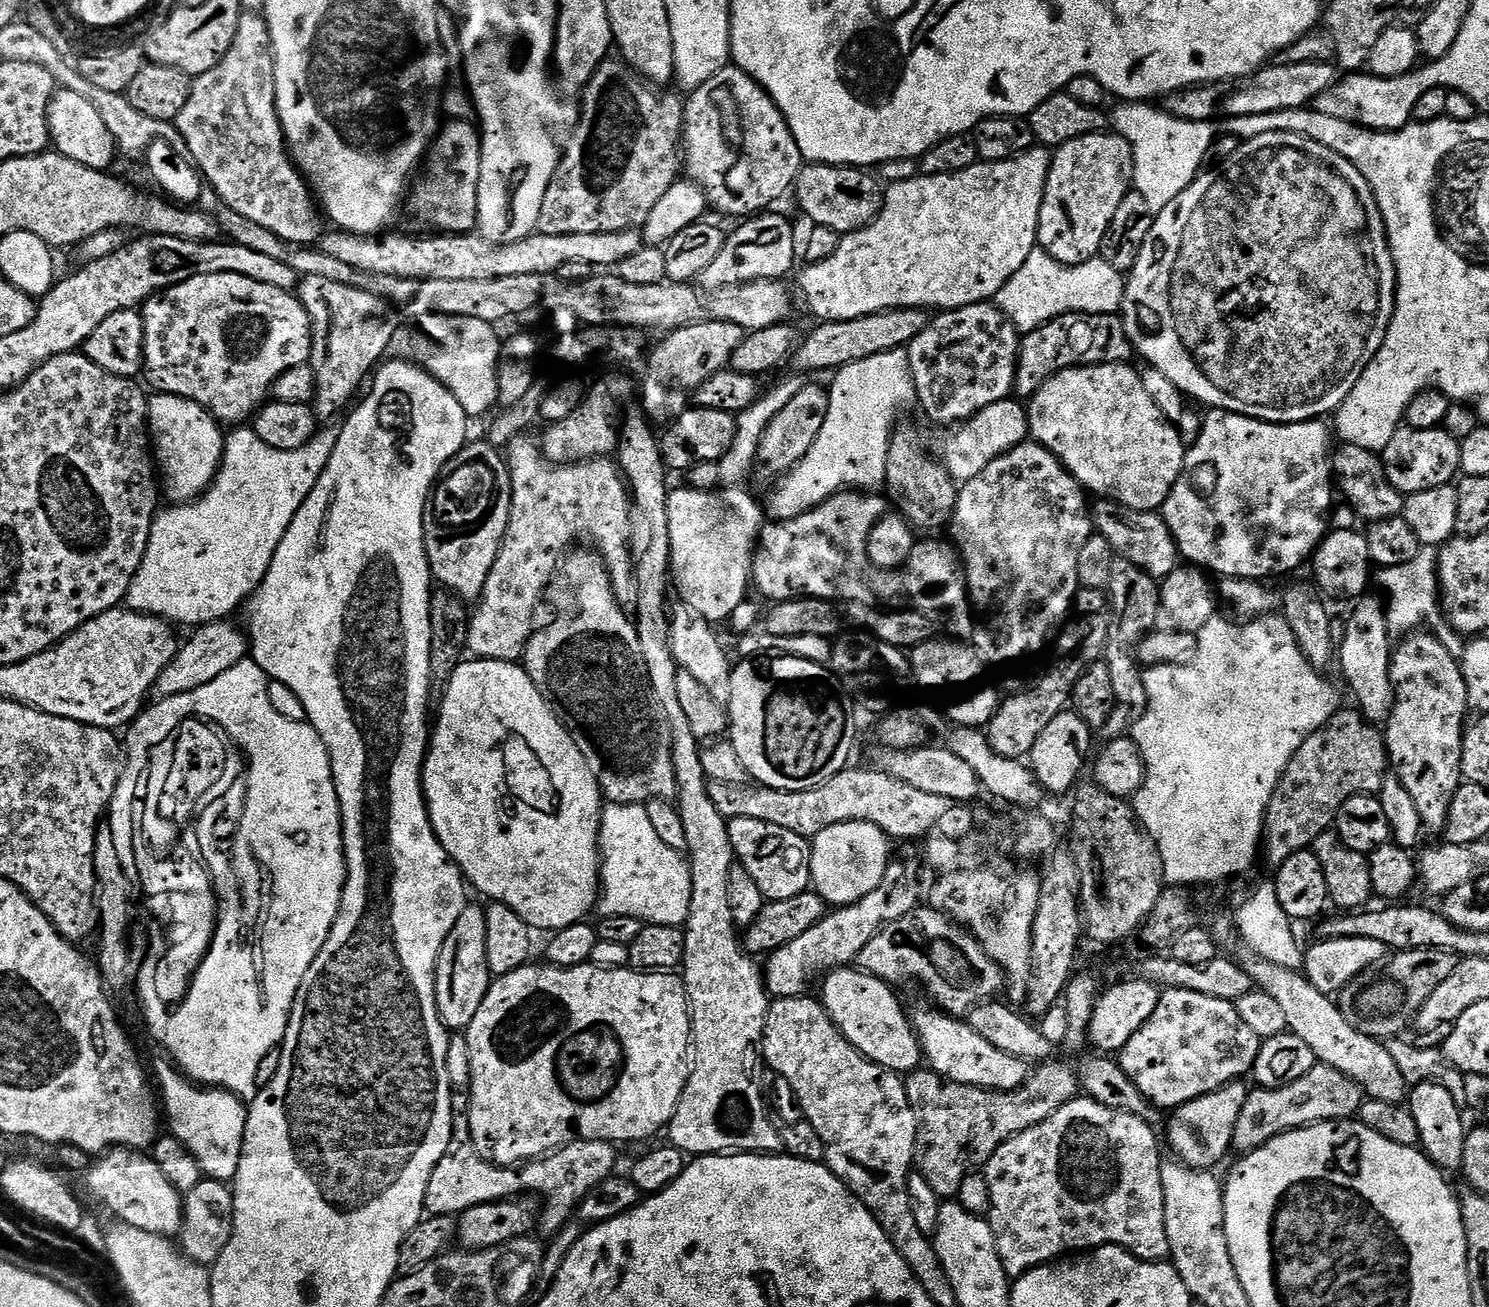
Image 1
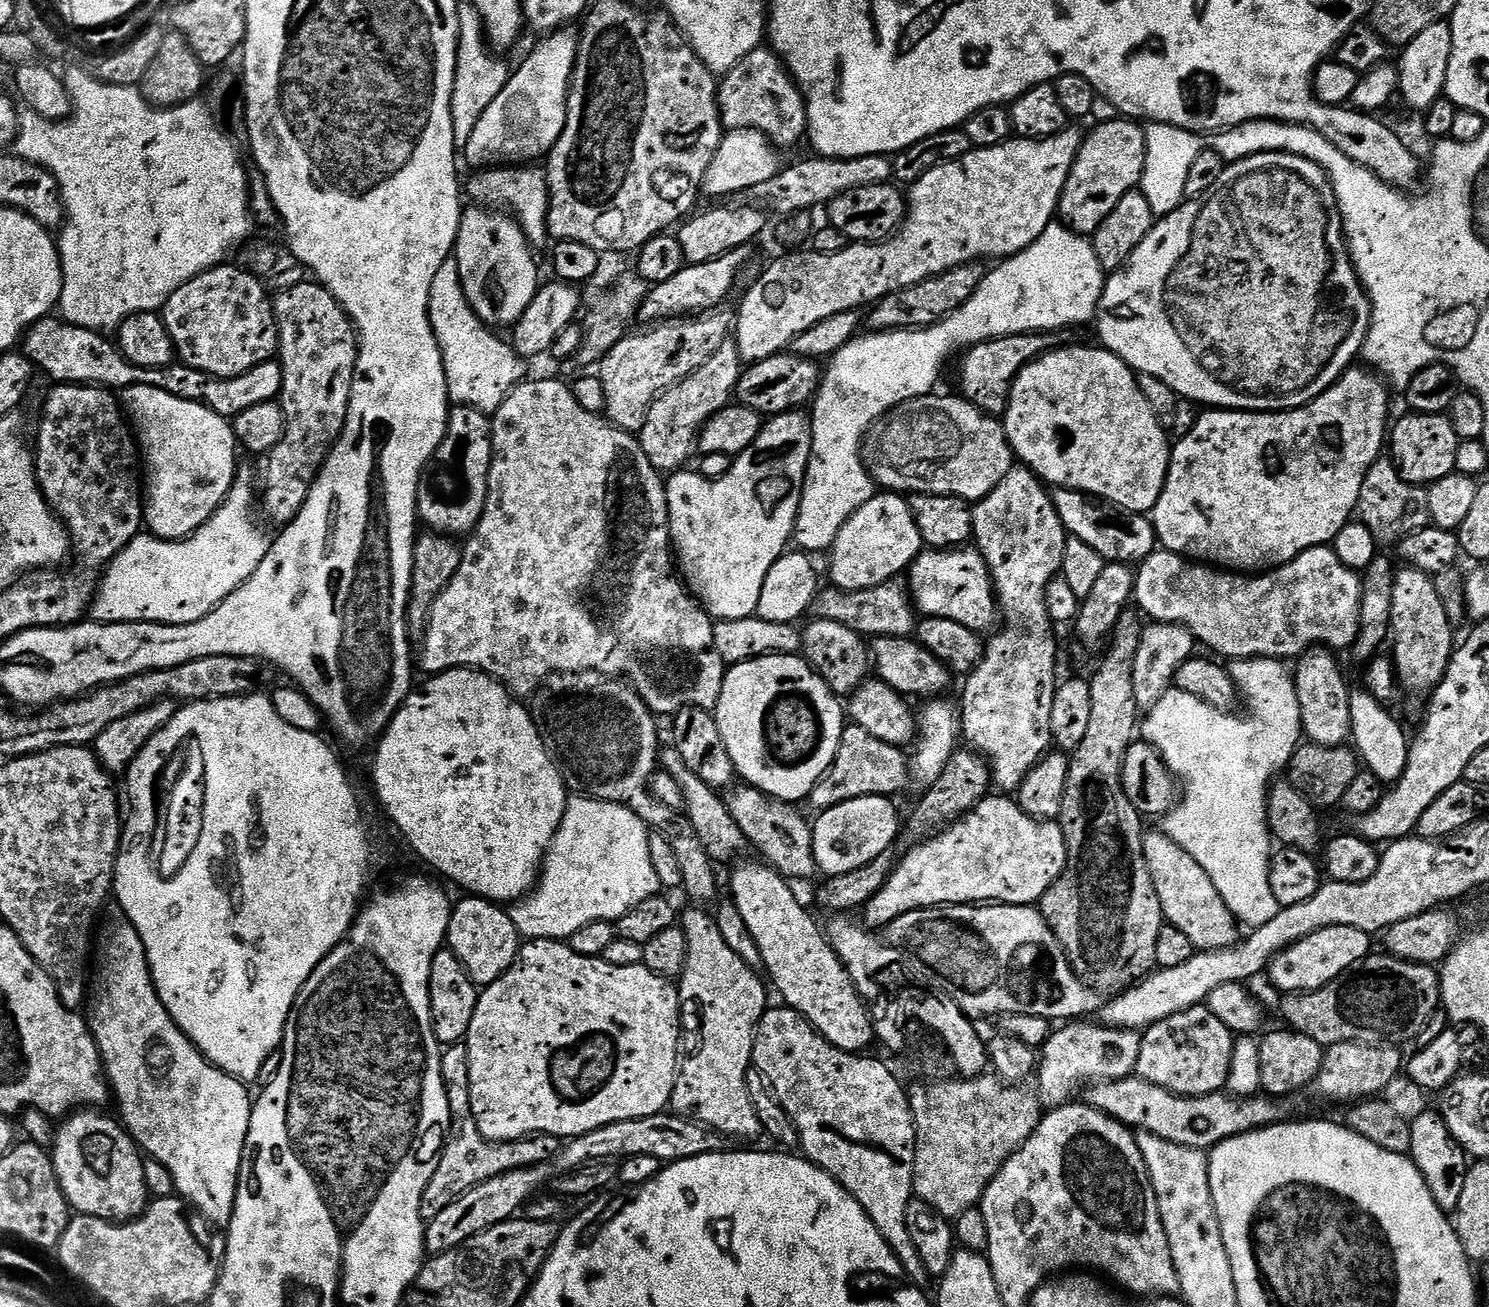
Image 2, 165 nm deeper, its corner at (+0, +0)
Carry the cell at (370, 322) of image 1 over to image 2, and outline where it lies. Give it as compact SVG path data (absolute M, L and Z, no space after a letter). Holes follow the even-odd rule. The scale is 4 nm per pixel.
M296 284L289 292L275 297L274 311L276 313L276 329L280 335L278 359L282 366L282 390L278 403L282 406L286 426L282 434L282 442L274 446L263 457L264 465L258 468L258 504L264 507L264 512L276 523L276 526L288 524L302 510L306 498L310 494L312 484L324 459L331 452L340 431L348 421L348 403L352 397L352 379L356 373L360 341L356 338L356 326L350 317L344 313L341 306L323 284Z

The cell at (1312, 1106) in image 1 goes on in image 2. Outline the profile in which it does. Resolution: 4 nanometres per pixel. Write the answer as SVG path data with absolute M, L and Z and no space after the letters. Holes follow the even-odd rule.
M1338 1042L1327 1045L1320 1072L1316 1075L1314 1089L1324 1100L1337 1100L1343 1106L1353 1102L1376 1098L1390 1082L1401 1075L1406 1059L1399 1047L1358 1042Z

